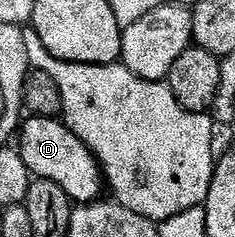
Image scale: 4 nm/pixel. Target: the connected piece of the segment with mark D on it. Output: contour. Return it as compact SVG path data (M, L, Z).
M29 116L19 130L18 148L33 178L58 183L58 187L62 187L62 191L66 191L66 195L71 197L73 202L94 201L103 194L100 192L105 192L106 182L100 162L88 150L86 143L82 143L82 139L78 139L78 135L68 129L63 120Z

